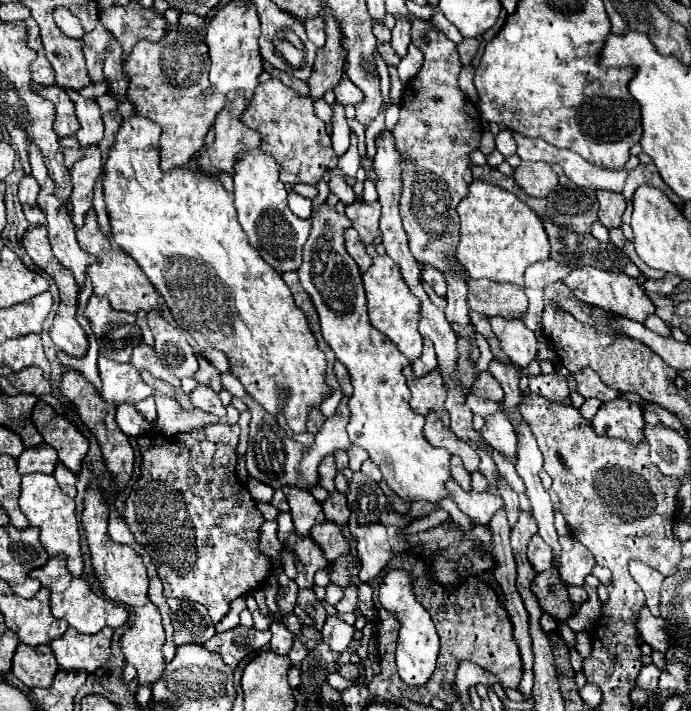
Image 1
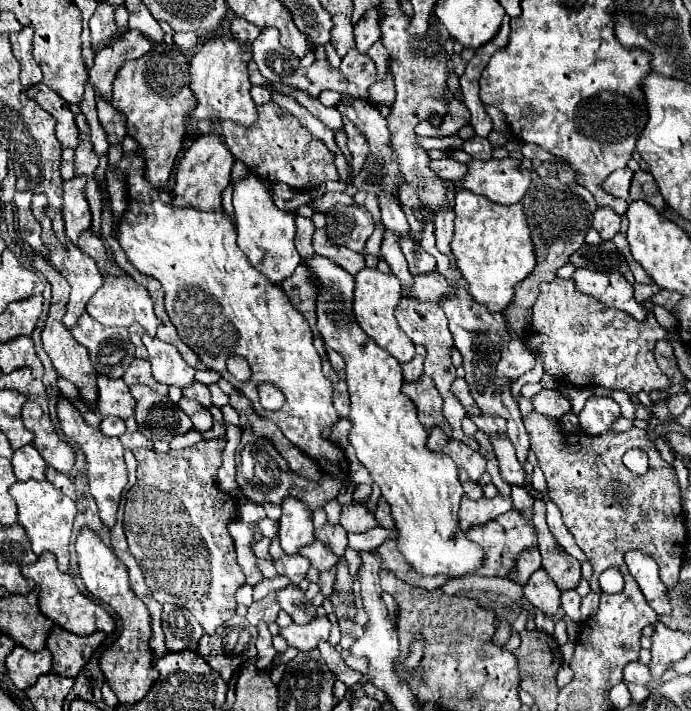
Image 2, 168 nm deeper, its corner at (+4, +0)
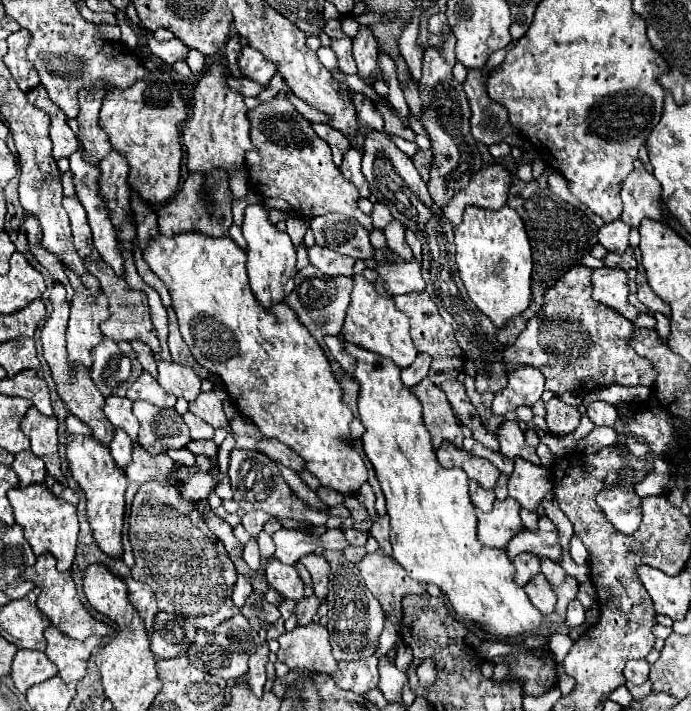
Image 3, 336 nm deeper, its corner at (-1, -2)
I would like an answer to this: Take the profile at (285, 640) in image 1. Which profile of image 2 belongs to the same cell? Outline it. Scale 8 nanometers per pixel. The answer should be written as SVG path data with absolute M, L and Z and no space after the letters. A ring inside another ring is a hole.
M259 624L257 630L259 630L259 638L257 638L257 668L263 670L273 662L273 658L277 656L277 650L271 644L273 634L269 632L267 624Z

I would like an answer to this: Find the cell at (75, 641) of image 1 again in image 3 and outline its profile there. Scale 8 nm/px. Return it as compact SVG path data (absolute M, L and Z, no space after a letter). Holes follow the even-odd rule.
M50 626L44 630L46 638L46 656L56 664L60 678L70 684L78 682L86 674L86 662L96 646L100 646L98 636L90 636L84 642L66 638L58 628Z

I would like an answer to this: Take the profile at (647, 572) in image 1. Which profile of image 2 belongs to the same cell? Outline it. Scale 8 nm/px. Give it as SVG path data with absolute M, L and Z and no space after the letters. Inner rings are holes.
M629 550L625 554L625 564L627 564L631 576L637 580L643 596L647 598L647 604L659 616L669 614L671 612L671 604L669 604L669 598L667 598L667 588L659 580L659 568L657 568L655 560L645 556L639 550Z

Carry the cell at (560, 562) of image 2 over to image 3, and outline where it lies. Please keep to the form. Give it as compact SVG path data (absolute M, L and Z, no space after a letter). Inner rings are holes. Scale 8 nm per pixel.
M542 558L540 566L542 566L542 574L546 576L546 580L550 582L552 590L558 596L556 614L564 616L568 602L572 602L576 598L576 594L578 594L578 580L572 578L570 574L566 574L564 568L558 562L552 562L548 558Z

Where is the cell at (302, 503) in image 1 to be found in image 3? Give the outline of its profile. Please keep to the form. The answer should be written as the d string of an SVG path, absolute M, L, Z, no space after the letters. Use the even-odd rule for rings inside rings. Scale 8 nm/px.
M282 528L276 534L272 534L272 540L276 546L274 558L280 560L282 564L296 564L302 556L314 552L318 546L318 540L314 536L288 528Z

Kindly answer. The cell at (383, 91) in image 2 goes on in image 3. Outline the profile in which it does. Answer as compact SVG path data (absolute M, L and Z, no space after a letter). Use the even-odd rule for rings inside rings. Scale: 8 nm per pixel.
M388 102L380 104L378 110L380 110L382 116L384 116L384 130L386 130L386 134L404 138L404 140L408 140L408 142L414 142L414 132L400 122L400 118L396 116L396 112L392 112L392 108L390 108Z

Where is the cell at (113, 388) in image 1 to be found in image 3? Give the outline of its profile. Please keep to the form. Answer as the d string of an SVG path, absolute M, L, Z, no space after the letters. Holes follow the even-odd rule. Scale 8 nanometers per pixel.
M110 396L106 398L106 406L104 406L104 414L106 418L112 422L112 426L122 428L130 438L132 444L138 444L138 420L132 414L132 402L128 398L118 398L118 396Z

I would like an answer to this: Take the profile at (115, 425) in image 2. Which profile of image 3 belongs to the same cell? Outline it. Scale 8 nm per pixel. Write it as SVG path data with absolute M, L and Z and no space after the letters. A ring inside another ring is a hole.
M124 430L114 432L114 438L110 442L110 452L116 460L116 466L126 470L126 466L132 462L132 442Z

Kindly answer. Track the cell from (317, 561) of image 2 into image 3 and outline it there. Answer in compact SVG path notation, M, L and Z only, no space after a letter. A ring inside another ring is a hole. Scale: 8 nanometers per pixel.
M308 554L300 562L308 568L308 572L312 576L314 596L316 598L326 598L326 594L328 594L328 572L330 572L330 566L328 566L326 558L324 556L316 556L316 554Z

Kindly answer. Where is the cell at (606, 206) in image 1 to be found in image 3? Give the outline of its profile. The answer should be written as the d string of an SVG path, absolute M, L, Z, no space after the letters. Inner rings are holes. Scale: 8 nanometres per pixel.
M616 220L616 222L610 222L610 224L604 224L598 232L598 242L608 250L608 252L616 252L616 254L622 254L626 252L628 248L628 234L630 234L630 228L622 222L622 220Z

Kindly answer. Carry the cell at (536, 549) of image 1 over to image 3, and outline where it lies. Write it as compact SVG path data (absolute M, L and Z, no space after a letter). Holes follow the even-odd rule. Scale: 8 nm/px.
M518 554L514 558L514 566L516 566L514 580L518 582L518 586L524 586L528 582L528 578L532 578L534 574L540 572L540 558L534 554Z

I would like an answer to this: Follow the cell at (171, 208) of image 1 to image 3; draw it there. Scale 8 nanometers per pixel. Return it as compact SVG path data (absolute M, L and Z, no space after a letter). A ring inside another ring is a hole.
M158 234L144 250L144 260L166 284L178 316L180 336L194 360L224 382L238 412L252 420L266 438L276 438L292 448L322 486L342 494L358 492L368 478L368 470L350 442L350 422L354 414L344 402L344 392L330 370L326 354L298 318L294 318L294 312L284 302L270 310L260 308L246 276L246 252L228 236L206 238L204 234L178 234L162 238Z

